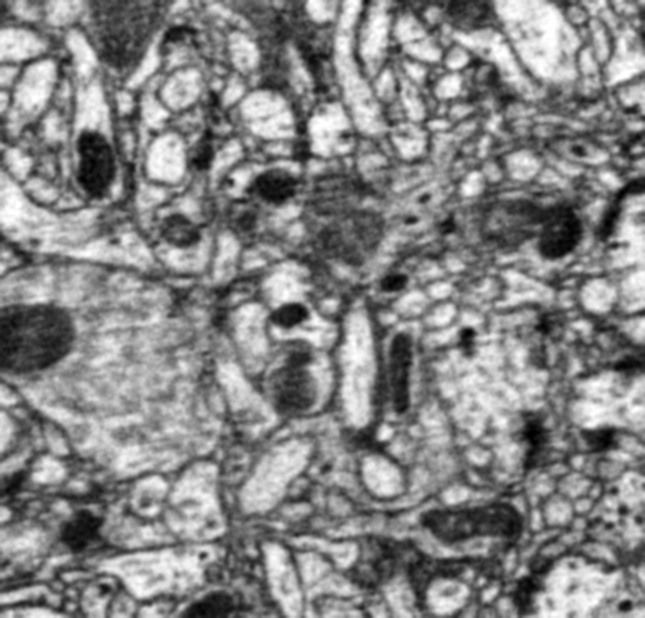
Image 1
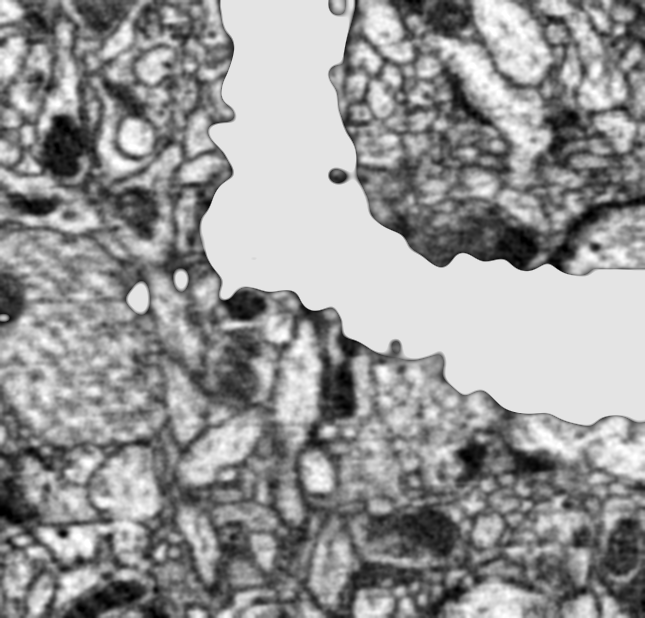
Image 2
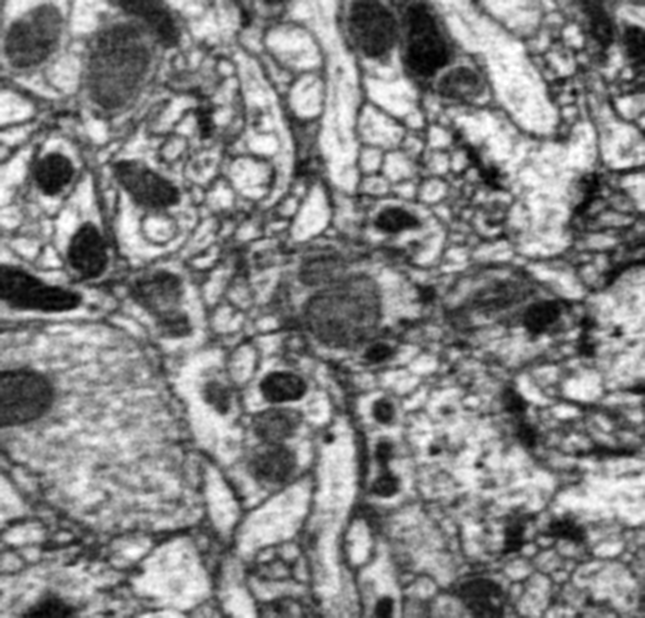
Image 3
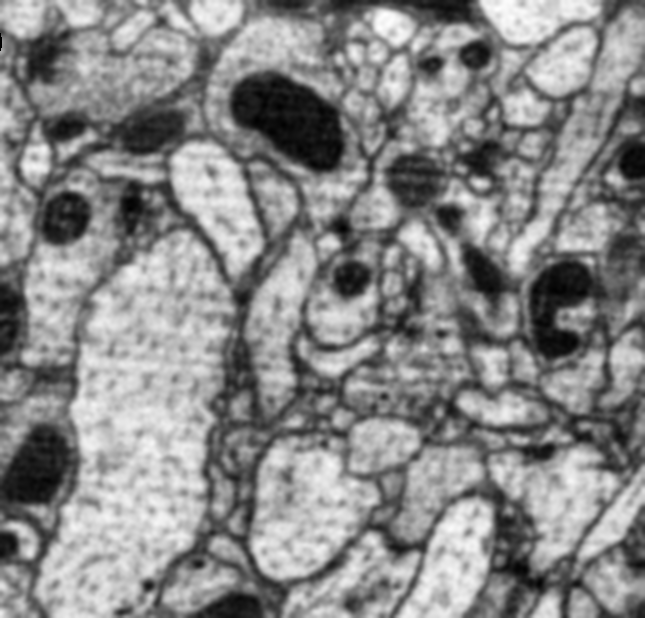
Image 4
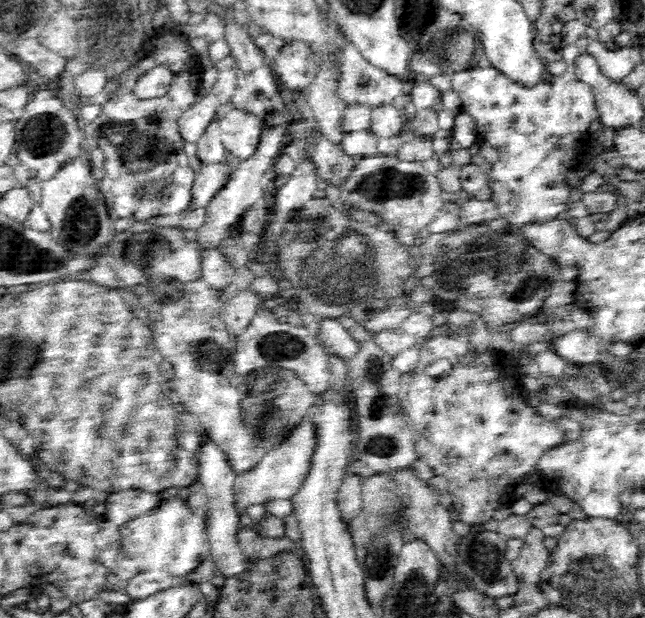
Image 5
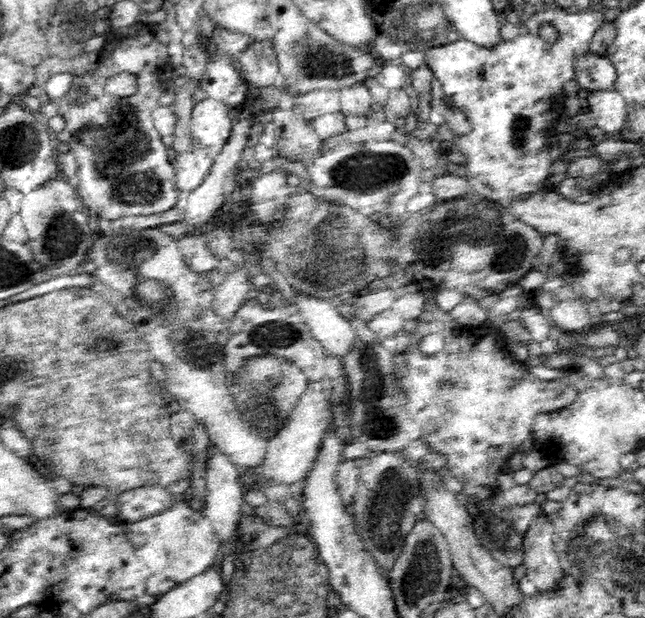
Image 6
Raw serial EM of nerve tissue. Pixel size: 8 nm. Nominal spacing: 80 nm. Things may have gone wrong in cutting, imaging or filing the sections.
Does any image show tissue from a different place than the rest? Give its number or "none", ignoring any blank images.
4

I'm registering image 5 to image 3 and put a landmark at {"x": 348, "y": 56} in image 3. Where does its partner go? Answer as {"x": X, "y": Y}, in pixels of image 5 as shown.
{"x": 337, "y": 13}

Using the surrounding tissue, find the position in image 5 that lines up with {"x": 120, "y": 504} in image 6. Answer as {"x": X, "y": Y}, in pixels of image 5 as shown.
{"x": 116, "y": 502}

